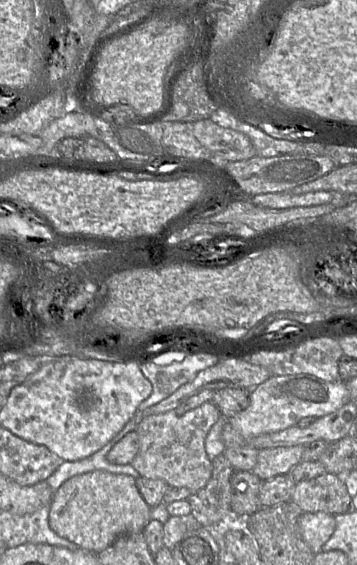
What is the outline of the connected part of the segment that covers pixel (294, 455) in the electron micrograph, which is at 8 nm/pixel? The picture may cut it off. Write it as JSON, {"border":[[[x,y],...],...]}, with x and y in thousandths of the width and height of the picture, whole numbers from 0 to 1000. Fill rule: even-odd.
{"border":[[[852,788],[728,795],[706,835],[734,851],[812,837],[846,816]]]}

